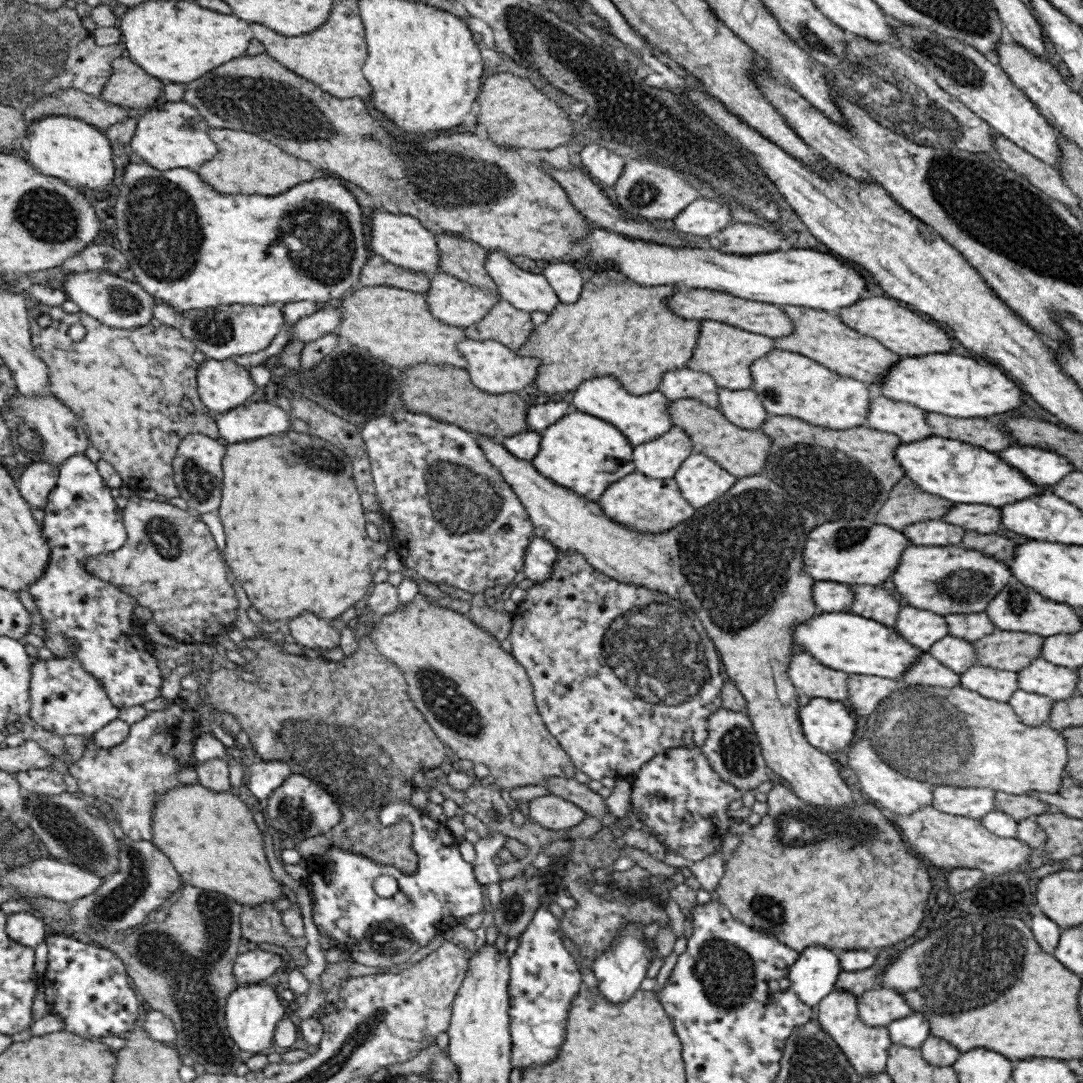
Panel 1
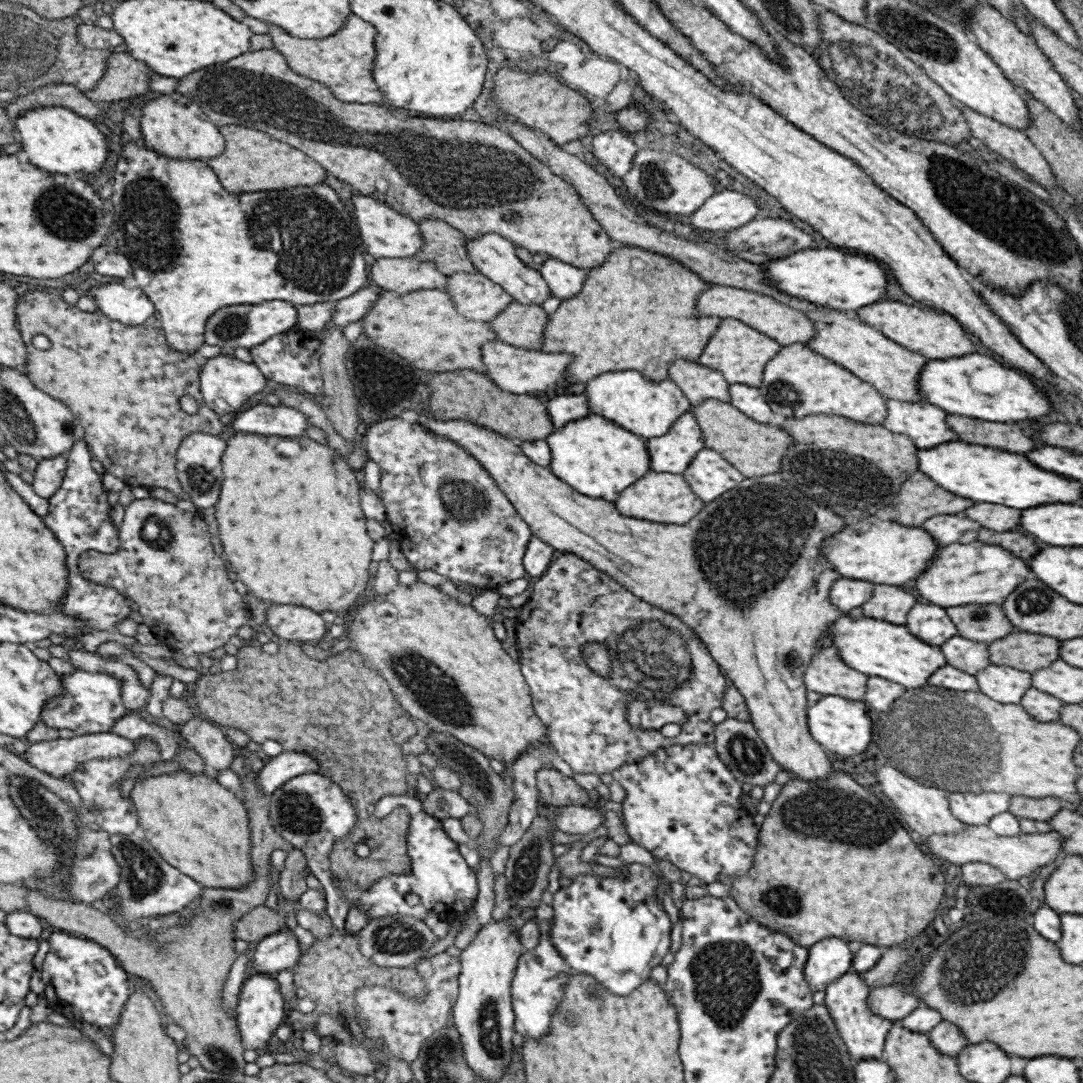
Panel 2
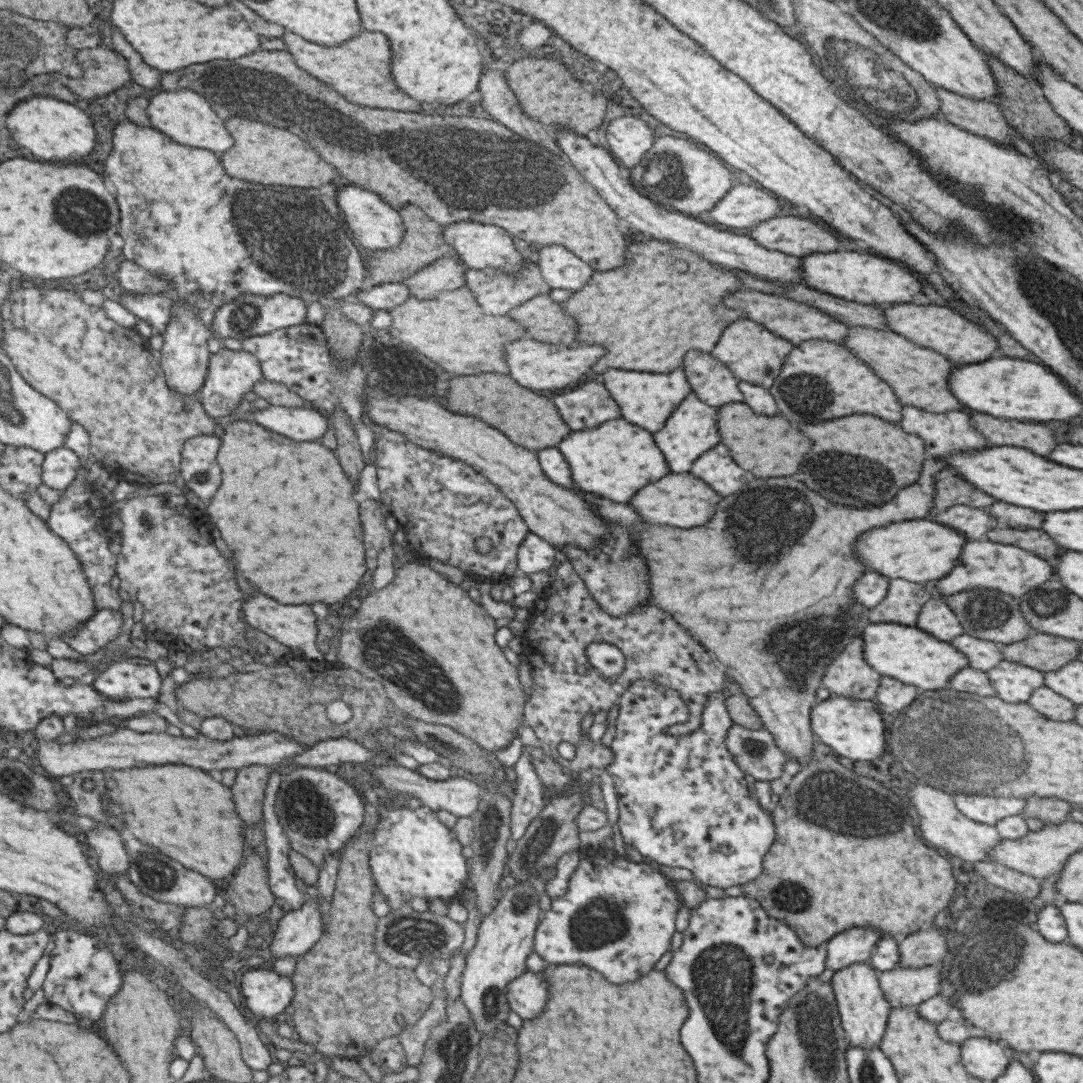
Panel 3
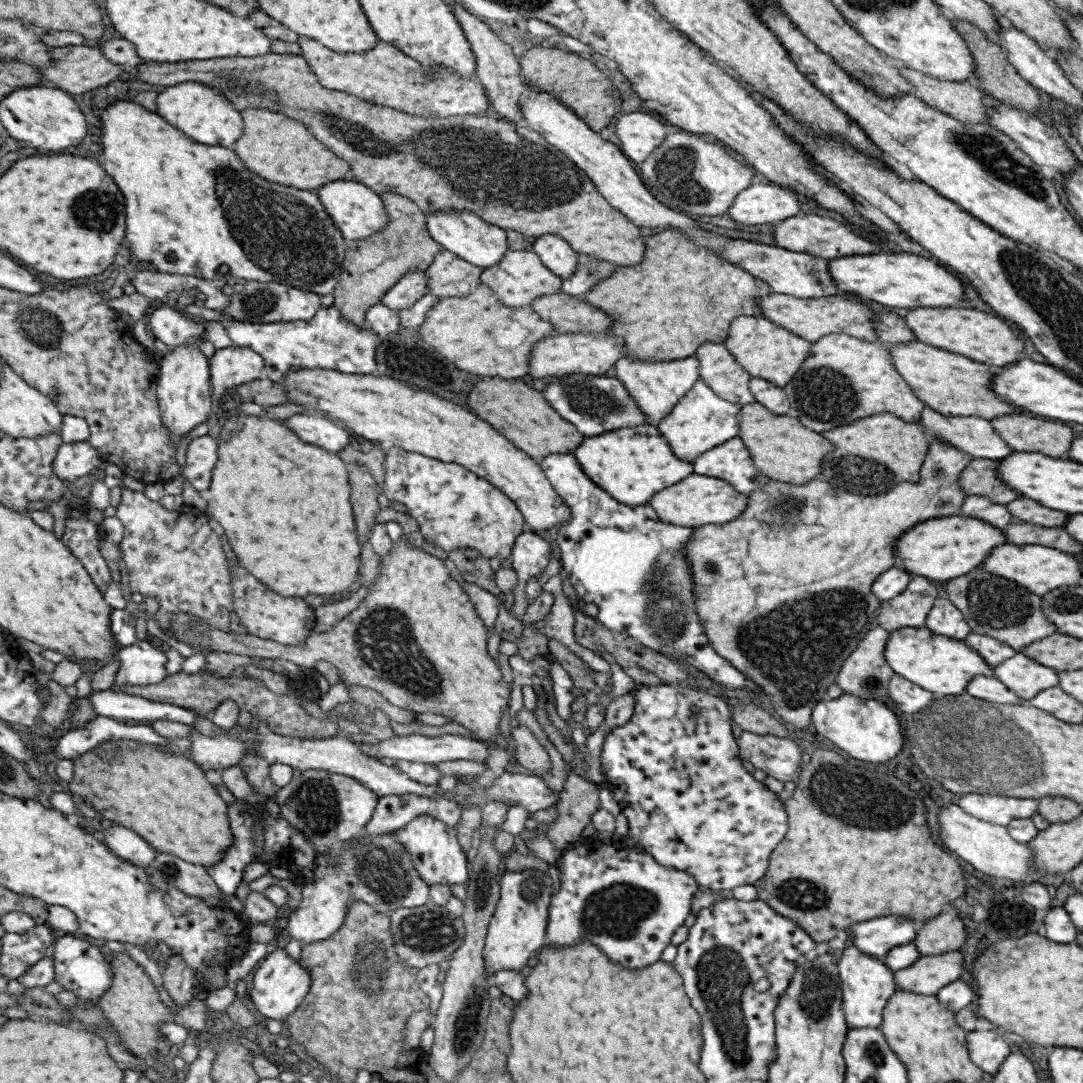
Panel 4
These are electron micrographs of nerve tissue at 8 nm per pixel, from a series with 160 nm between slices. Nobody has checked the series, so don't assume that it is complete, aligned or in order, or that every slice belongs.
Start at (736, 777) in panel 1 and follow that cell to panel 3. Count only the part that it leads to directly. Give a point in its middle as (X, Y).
(754, 751)

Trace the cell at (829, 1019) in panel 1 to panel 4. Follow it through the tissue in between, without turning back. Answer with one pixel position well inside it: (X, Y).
(867, 984)

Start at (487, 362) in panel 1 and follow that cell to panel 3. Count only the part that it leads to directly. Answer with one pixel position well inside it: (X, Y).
(538, 366)

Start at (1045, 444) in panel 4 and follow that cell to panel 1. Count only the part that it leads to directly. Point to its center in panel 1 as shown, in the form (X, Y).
(979, 432)

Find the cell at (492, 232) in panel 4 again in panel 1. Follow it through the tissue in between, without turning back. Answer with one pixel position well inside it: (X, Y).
(533, 294)

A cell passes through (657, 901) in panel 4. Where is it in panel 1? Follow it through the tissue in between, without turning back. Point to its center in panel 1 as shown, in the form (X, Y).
(619, 972)

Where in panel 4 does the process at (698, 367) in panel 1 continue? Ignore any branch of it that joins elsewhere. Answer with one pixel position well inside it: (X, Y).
(765, 351)

